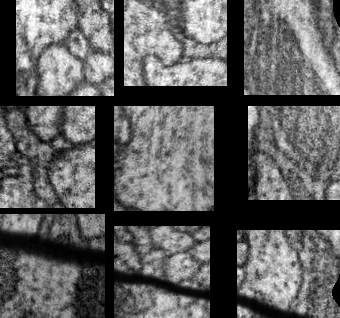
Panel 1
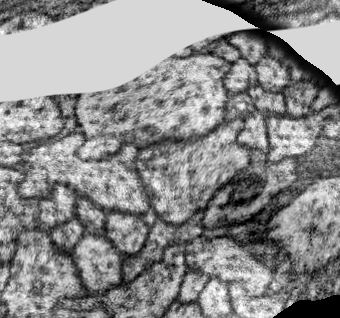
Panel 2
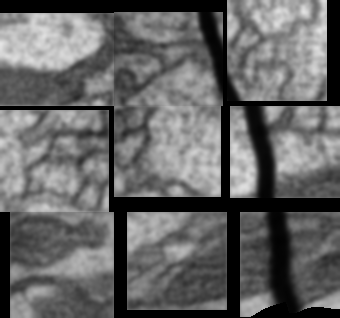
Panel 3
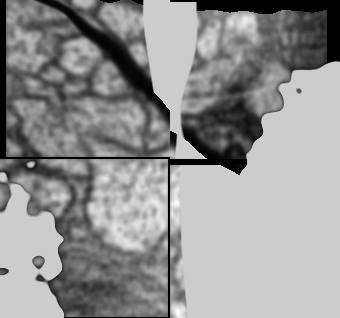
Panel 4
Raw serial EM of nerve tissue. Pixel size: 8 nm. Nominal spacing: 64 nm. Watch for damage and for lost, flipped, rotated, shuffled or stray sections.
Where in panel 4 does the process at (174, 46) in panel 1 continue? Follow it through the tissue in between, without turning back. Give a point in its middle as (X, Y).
(53, 132)

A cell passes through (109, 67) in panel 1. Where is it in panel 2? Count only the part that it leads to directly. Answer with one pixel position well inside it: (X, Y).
(92, 216)

